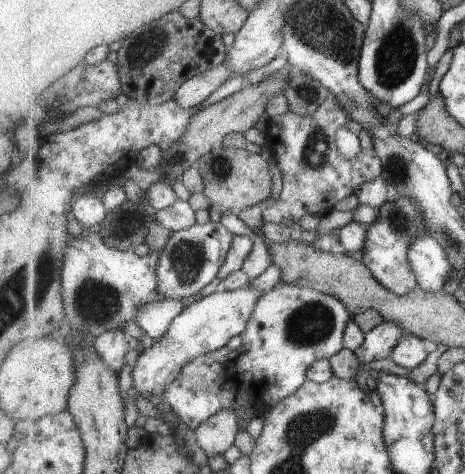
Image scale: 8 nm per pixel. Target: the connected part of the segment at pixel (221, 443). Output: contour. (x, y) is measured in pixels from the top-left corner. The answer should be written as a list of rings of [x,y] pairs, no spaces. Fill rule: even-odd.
[[[226,408],[207,419],[195,432],[197,442],[208,456],[227,452],[239,434],[239,413]]]

